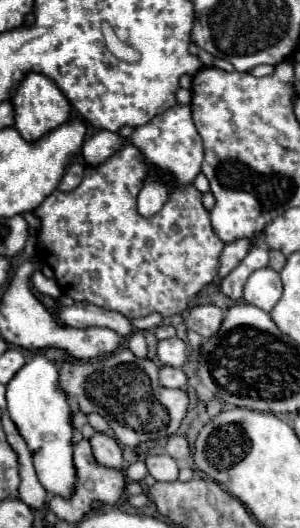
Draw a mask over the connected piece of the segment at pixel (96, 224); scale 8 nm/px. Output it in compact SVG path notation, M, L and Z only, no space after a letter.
M125 146L121 148L117 154L113 154L107 162L99 164L99 166L87 166L85 168L85 176L83 176L83 182L73 190L73 192L61 192L61 190L55 190L51 192L43 204L39 208L35 208L35 216L41 220L41 230L39 230L39 242L37 242L37 248L43 248L43 258L49 262L49 266L53 268L55 272L55 280L61 288L63 294L71 296L75 302L89 302L89 304L95 304L95 306L101 306L105 310L115 310L115 312L121 312L123 316L127 318L141 318L141 316L147 316L151 312L159 312L161 316L173 316L173 314L179 314L187 308L189 304L189 298L193 298L205 284L213 282L215 276L217 276L217 268L219 268L219 256L221 256L221 248L225 246L221 242L221 238L213 232L211 228L211 220L209 220L209 212L203 208L201 204L201 194L195 190L195 186L187 186L187 188L177 188L169 202L163 206L161 212L149 216L149 218L143 218L139 212L137 212L137 194L143 186L143 178L149 174L149 166L143 162L143 156L137 148L133 146Z

